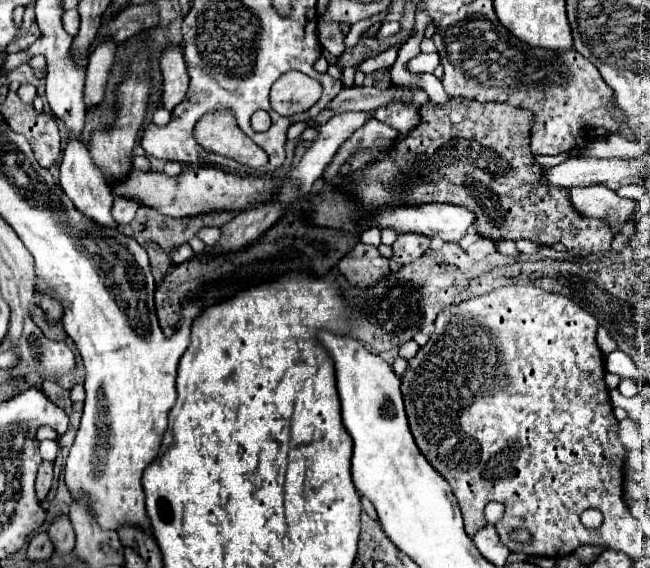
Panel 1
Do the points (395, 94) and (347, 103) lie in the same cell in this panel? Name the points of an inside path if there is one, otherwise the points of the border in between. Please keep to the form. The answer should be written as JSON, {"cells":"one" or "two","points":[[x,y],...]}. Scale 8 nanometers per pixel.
{"cells":"one","points":[[371,101]]}

